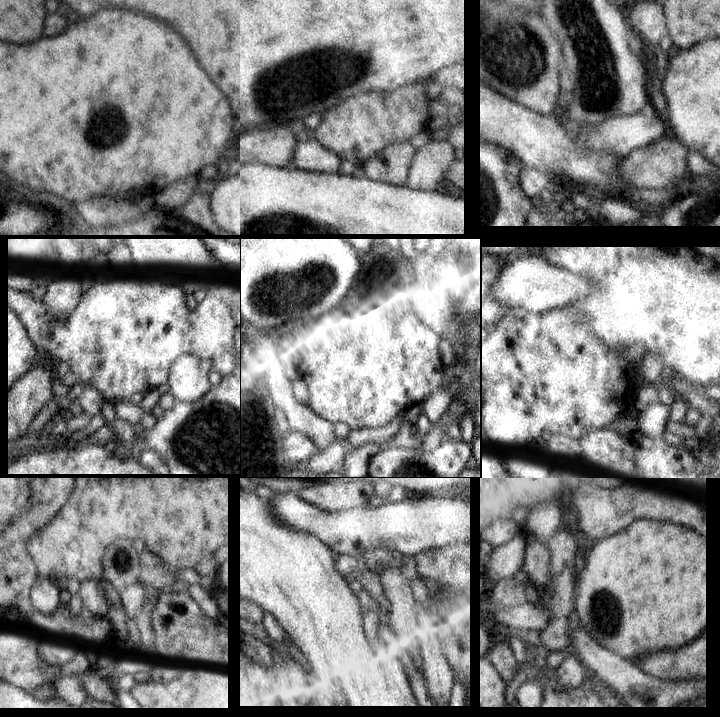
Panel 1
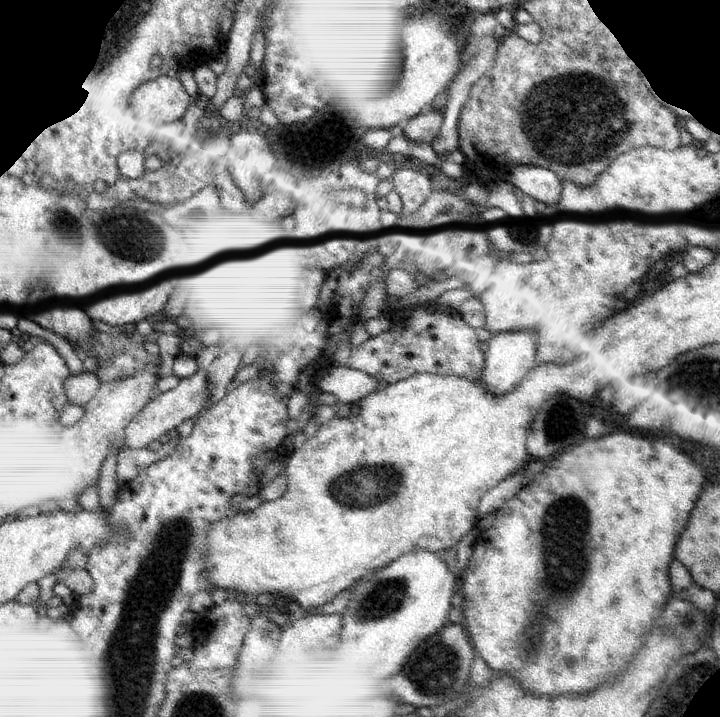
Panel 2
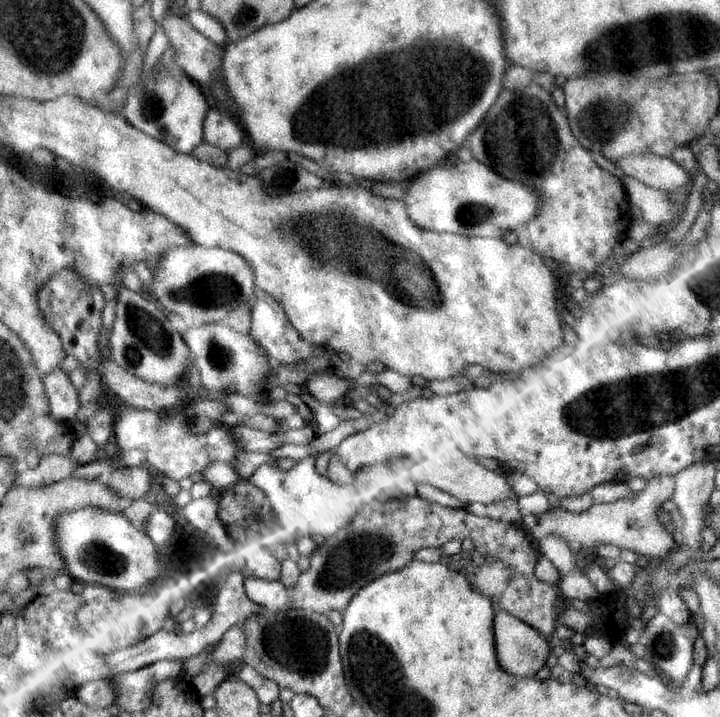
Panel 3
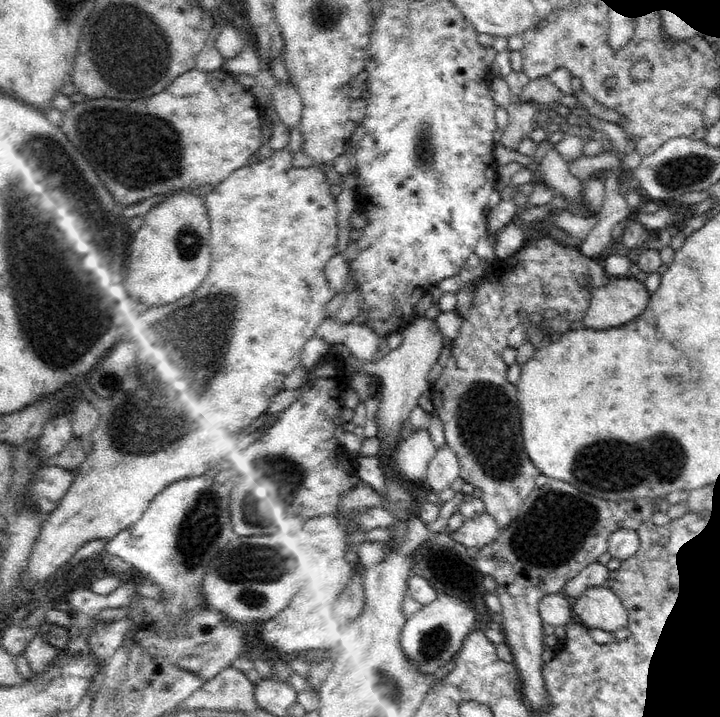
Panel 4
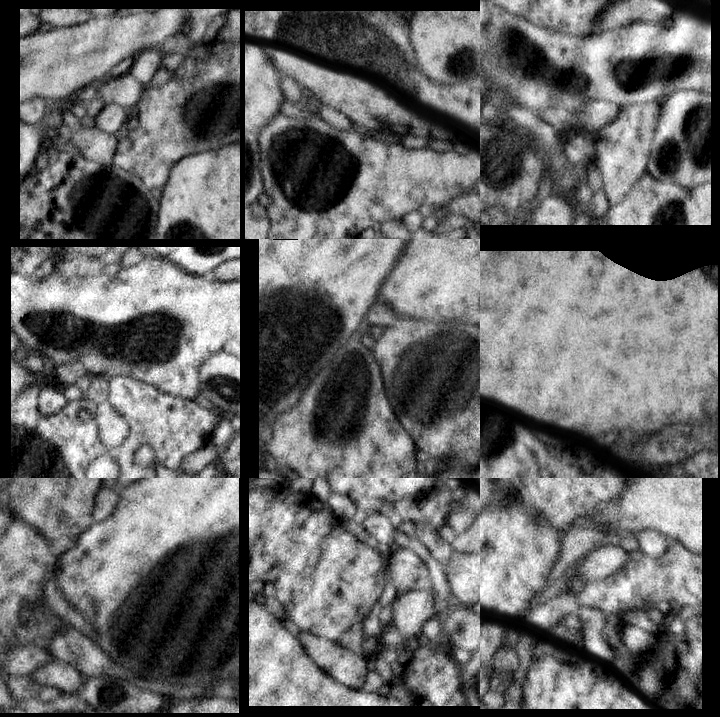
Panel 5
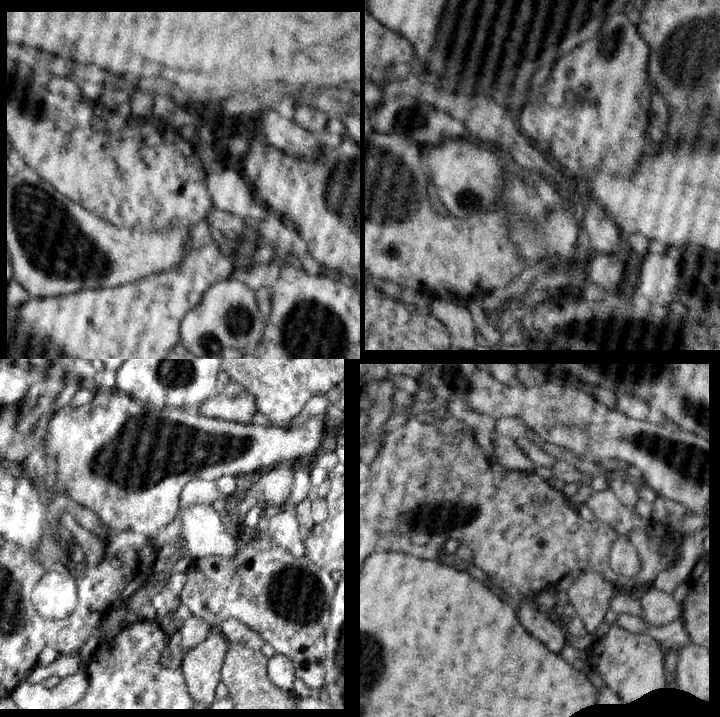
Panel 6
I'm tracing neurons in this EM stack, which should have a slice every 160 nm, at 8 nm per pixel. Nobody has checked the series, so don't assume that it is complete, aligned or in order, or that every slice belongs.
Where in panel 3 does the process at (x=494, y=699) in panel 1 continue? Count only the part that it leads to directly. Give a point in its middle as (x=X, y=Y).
(x=238, y=708)

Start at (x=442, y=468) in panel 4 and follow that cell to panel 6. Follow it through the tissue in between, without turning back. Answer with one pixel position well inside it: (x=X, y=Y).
(x=277, y=485)

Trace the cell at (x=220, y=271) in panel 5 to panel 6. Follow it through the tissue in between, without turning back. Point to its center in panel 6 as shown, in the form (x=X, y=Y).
(x=235, y=405)

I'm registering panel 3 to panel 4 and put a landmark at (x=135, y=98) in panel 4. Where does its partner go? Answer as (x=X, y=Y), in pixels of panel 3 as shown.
(x=572, y=127)

